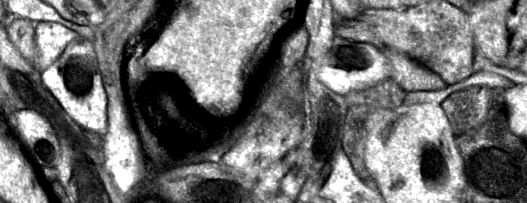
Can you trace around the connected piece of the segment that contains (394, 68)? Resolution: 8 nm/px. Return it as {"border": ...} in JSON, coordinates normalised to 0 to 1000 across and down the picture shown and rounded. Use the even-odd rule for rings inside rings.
{"border":[[[727,232],[727,251],[742,315],[742,389],[770,453],[825,448],[843,438],[848,409],[824,350],[784,296],[774,271]]]}

